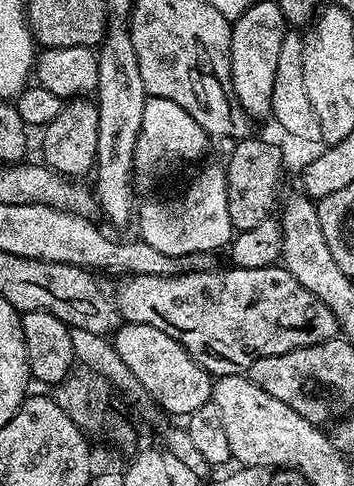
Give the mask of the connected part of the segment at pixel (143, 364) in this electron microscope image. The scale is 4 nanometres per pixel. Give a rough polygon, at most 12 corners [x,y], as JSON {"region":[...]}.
{"region":[[119,324],[115,351],[166,415],[195,413],[212,377],[176,339]]}

